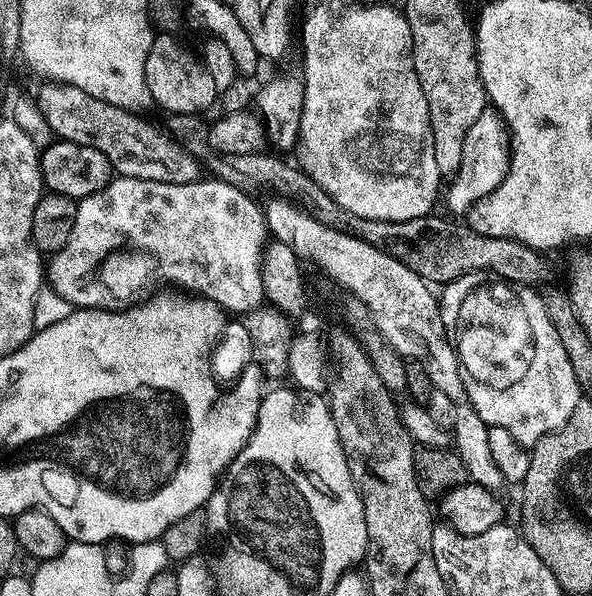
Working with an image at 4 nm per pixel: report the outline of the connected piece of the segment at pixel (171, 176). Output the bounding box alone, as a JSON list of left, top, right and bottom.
[37,84,200,184]

